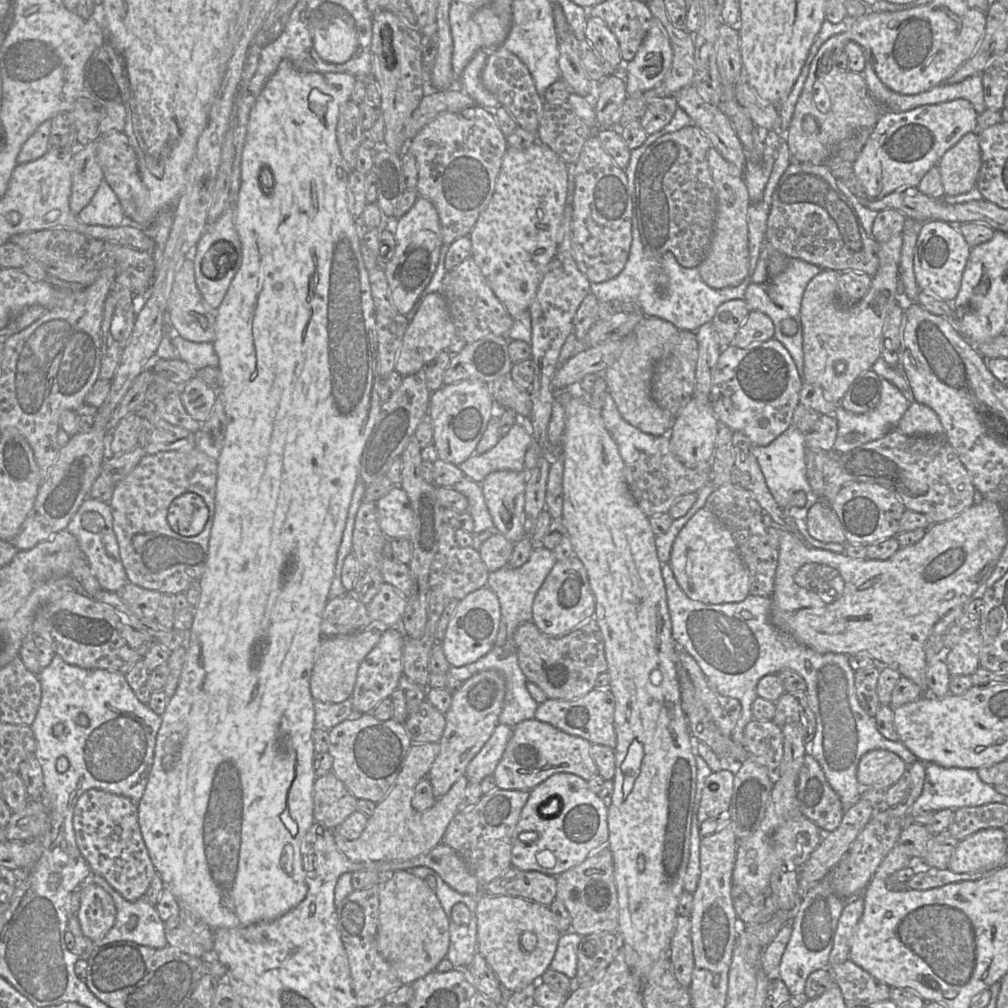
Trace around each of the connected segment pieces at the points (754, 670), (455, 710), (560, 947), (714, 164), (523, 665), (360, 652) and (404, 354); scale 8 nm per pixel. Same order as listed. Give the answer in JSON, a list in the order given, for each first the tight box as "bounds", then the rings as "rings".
[{"bounds":[655,482,917,812],"rings":[[[709,482],[696,491],[696,502],[689,511],[684,516],[673,519],[669,529],[655,538],[673,639],[694,658],[719,694],[735,698],[741,703],[742,711],[731,735],[734,741],[741,744],[746,725],[754,719],[751,706],[758,697],[756,689],[759,680],[769,674],[778,674],[783,669],[793,670],[803,677],[807,684],[809,706],[816,717],[816,733],[809,753],[819,762],[845,812],[860,799],[865,790],[857,780],[858,764],[865,753],[874,749],[888,750],[901,757],[908,766],[917,757],[899,740],[885,738],[877,729],[876,719],[861,707],[855,690],[855,671],[849,664],[849,656],[819,653],[773,626],[770,621],[771,597],[750,594],[742,602],[704,604],[690,599],[683,592],[668,562],[672,545],[684,525],[704,507],[714,490],[714,485]]]},{"bounds":[428,670,506,799],"rings":[[[497,670],[479,672],[466,681],[452,695],[452,702],[444,714],[446,726],[439,741],[440,752],[433,762],[428,778],[436,799],[445,795],[452,785],[463,775],[470,761],[483,748],[499,724],[506,694],[506,681]]]},{"bounds":[550,930,582,980],"rings":[[[573,930],[561,934],[550,968],[563,973],[570,980],[577,974],[578,945],[582,936]]]},{"bounds":[698,146,751,289],"rings":[[[711,146],[707,160],[716,187],[717,210],[707,254],[698,266],[702,280],[713,289],[740,285],[749,272],[749,232],[747,213],[751,205],[743,175]]]},{"bounds":[513,618,607,701],"rings":[[[594,618],[560,637],[543,634],[532,622],[524,622],[513,634],[518,663],[527,681],[535,683],[547,698],[572,701],[594,689],[599,674],[607,671],[604,640]]]},{"bounds":[310,623,387,703],"rings":[[[372,623],[367,629],[353,634],[322,637],[310,677],[312,698],[324,703],[341,703],[350,699],[362,660],[377,645],[386,629],[387,627]]]},{"bounds":[395,291,456,377],"rings":[[[439,291],[428,294],[405,331],[395,370],[404,377],[417,373],[440,352],[447,350],[455,335],[456,329],[443,295]]]}]

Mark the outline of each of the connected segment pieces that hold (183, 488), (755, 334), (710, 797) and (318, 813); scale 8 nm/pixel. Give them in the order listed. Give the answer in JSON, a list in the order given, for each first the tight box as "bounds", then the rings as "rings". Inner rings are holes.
[{"bounds":[109,447,217,595],"rings":[[[194,447],[187,451],[162,451],[156,454],[146,454],[138,465],[115,485],[109,505],[128,582],[170,595],[185,593],[190,586],[200,582],[208,558],[209,539],[215,513],[216,482],[217,460],[207,456],[198,447]],[[188,492],[200,495],[209,509],[208,521],[203,531],[193,537],[176,533],[167,520],[171,502]]]},{"bounds":[732,311,774,348],"rings":[[[750,311],[732,344],[739,348],[748,348],[774,338],[774,335],[772,319],[760,311]]]},{"bounds":[698,767,734,837],"rings":[[[734,767],[712,772],[705,781],[698,812],[701,837],[718,831],[730,822],[730,802],[734,786]]]},{"bounds":[314,771,358,830],"rings":[[[333,771],[317,777],[314,783],[314,820],[334,830],[357,809],[358,799]]]}]

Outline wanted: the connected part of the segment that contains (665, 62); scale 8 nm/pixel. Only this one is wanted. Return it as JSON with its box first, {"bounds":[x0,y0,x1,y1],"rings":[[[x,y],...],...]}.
{"bounds":[623,17,673,97],"rings":[[[653,17],[651,27],[634,59],[623,65],[629,97],[658,86],[670,70],[673,49],[661,23]]]}

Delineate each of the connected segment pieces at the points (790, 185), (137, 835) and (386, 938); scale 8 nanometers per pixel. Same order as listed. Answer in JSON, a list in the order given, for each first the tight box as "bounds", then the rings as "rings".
[{"bounds":[766,161,879,277],"rings":[[[791,161],[780,178],[774,193],[766,227],[766,244],[789,259],[800,259],[838,272],[864,272],[873,277],[879,268],[879,243],[865,232],[849,199],[841,192],[837,179],[826,165]]]},{"bounds":[73,790,157,901],"rings":[[[87,790],[79,797],[74,807],[73,827],[78,848],[92,872],[102,876],[128,901],[136,901],[143,897],[157,872],[141,835],[137,803],[128,797],[104,790]]]},{"bounds":[377,870,449,984],"rings":[[[398,870],[386,877],[379,893],[377,945],[383,958],[395,970],[403,984],[434,971],[448,952],[449,923],[435,892],[426,881],[408,870]]]}]

